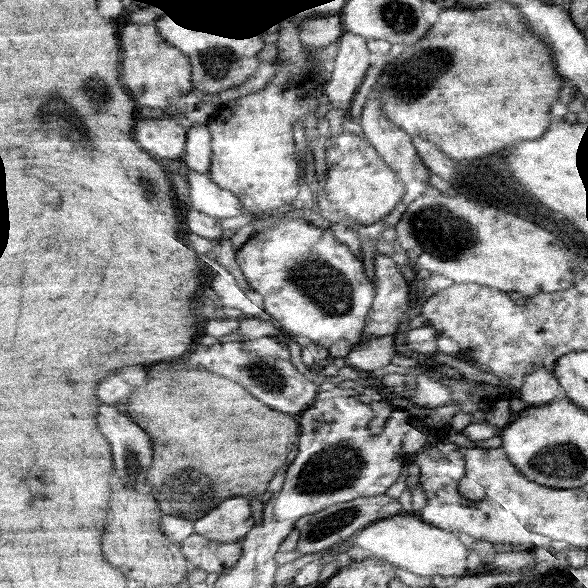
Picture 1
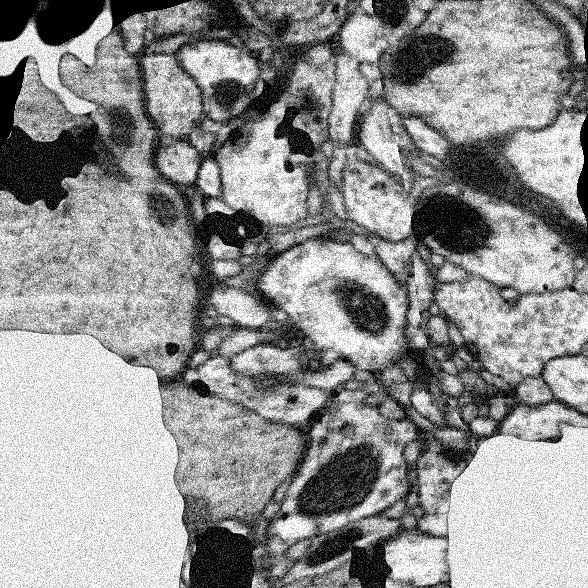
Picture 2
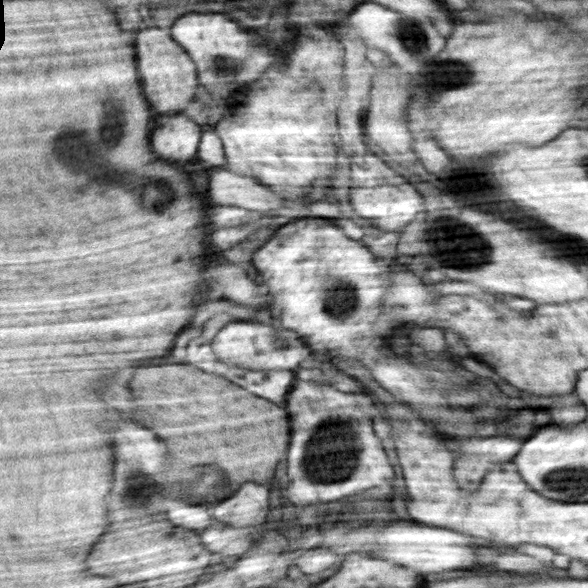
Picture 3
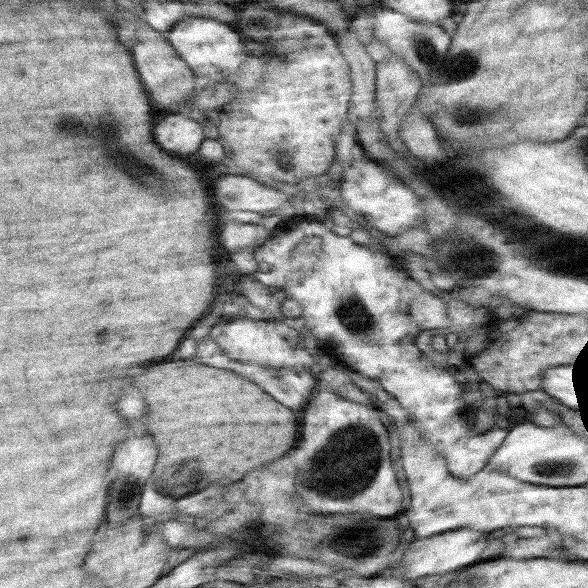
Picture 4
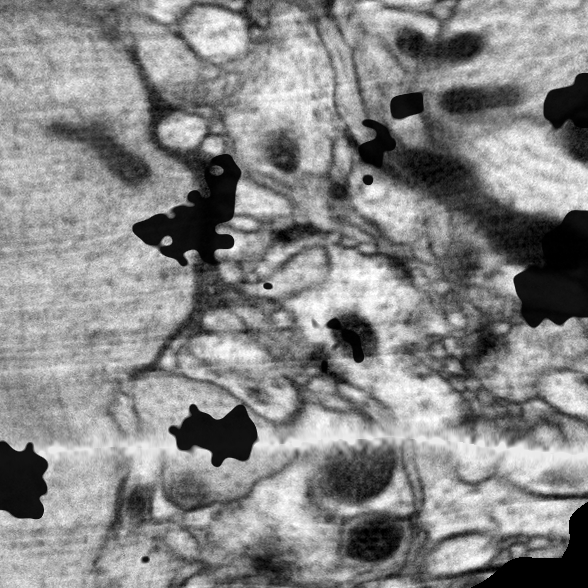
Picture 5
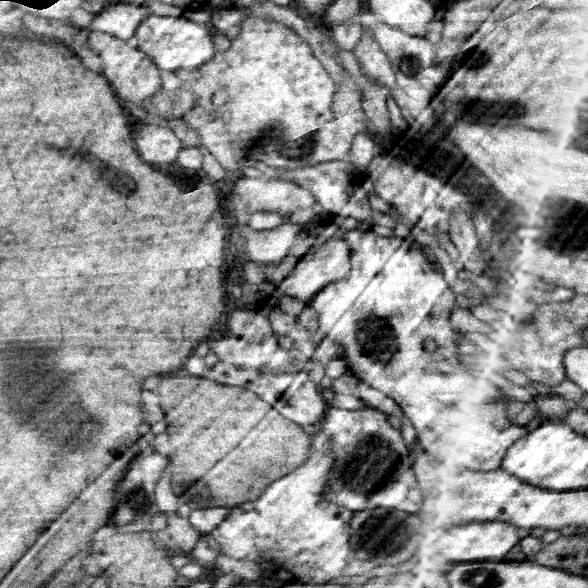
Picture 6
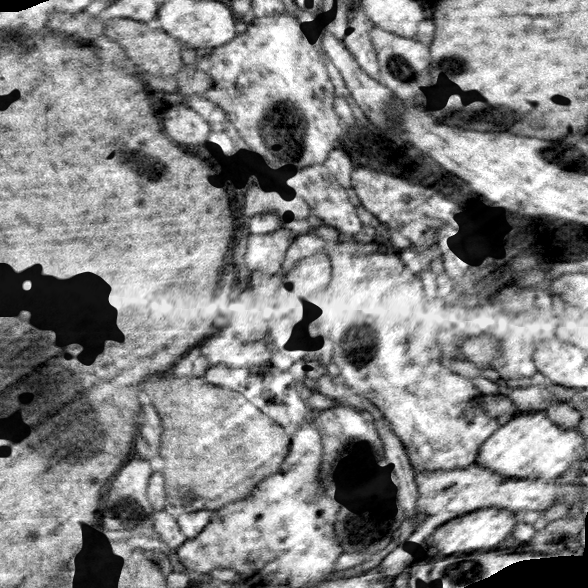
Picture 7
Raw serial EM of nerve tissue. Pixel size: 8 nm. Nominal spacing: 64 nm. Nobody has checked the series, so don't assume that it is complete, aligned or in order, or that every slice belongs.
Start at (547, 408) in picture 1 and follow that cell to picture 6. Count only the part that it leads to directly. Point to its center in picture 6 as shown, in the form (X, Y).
(551, 456)

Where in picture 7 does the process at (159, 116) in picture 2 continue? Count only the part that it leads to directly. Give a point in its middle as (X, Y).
(160, 53)

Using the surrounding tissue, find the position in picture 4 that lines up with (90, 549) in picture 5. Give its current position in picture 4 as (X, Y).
(77, 554)

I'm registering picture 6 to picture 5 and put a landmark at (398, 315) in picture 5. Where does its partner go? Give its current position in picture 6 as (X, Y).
(418, 306)

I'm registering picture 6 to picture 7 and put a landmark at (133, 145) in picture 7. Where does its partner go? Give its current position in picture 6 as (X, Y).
(110, 161)

